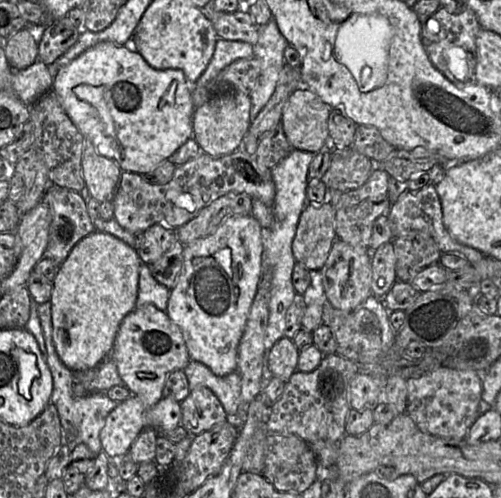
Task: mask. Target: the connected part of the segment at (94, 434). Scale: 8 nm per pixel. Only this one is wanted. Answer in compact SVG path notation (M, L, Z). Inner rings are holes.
M51 301L38 305L37 311L40 318L44 340L46 344L46 363L53 378L53 390L50 402L58 410L60 423L63 429L63 443L68 442L72 450L78 444L85 444L95 454L103 451L100 441L100 432L105 424L108 414L118 405L119 402L111 400L105 392L96 392L83 397L77 397L73 393L73 372L68 369L59 358L53 342L53 324L51 313ZM67 432L73 433L74 438L66 441Z

